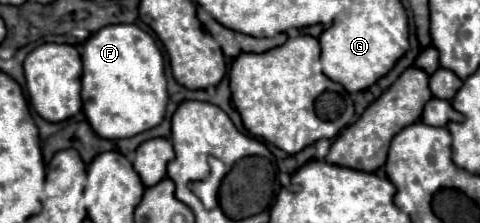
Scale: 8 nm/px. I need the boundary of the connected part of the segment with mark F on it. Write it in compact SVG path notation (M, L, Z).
M134 24L104 26L82 46L84 114L100 138L132 138L164 120L169 102L164 58L154 38Z

